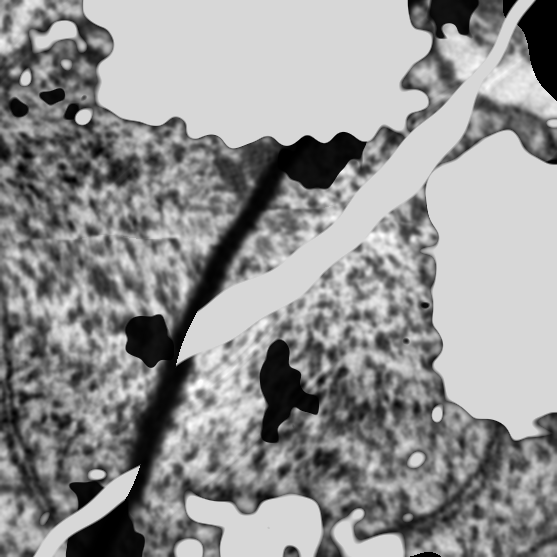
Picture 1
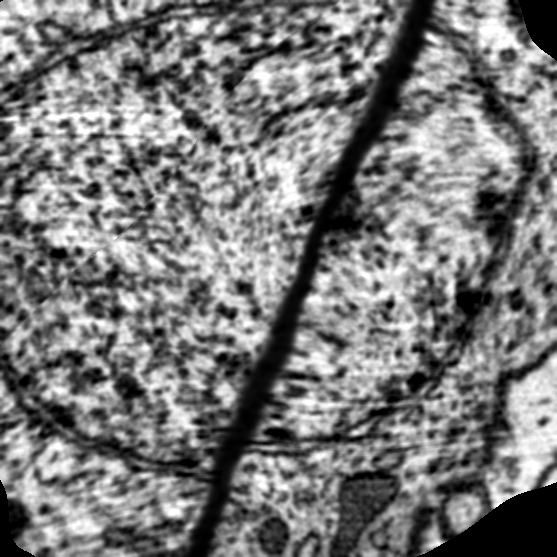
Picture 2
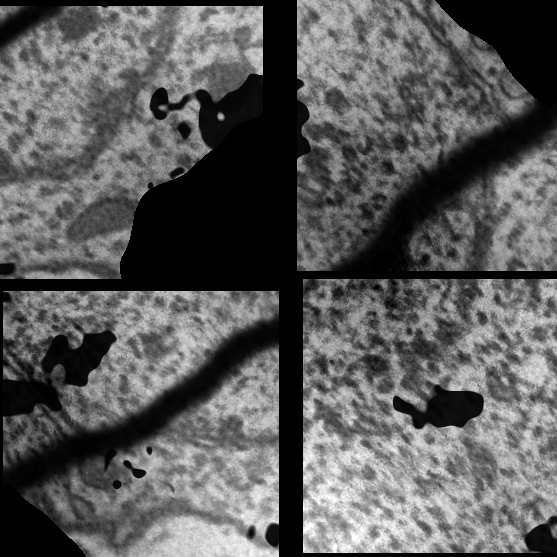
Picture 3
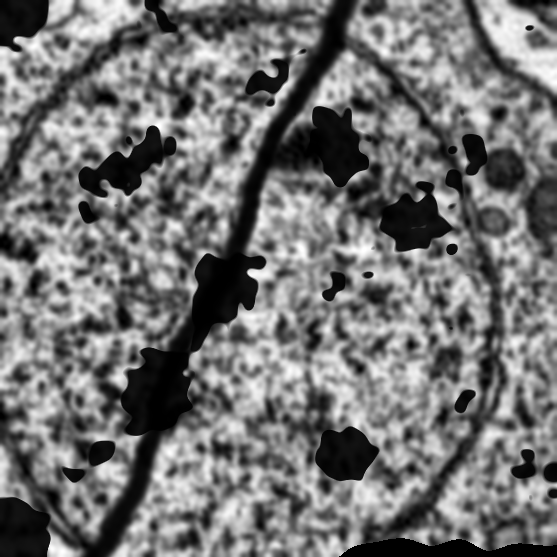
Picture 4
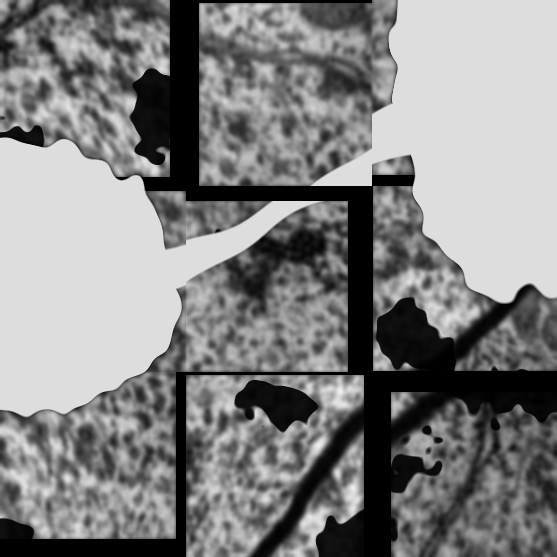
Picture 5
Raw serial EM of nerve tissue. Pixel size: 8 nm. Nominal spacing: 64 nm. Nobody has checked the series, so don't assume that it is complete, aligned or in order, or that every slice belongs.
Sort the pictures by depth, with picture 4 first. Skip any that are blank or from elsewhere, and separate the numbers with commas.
4, 5, 1, 3, 2

